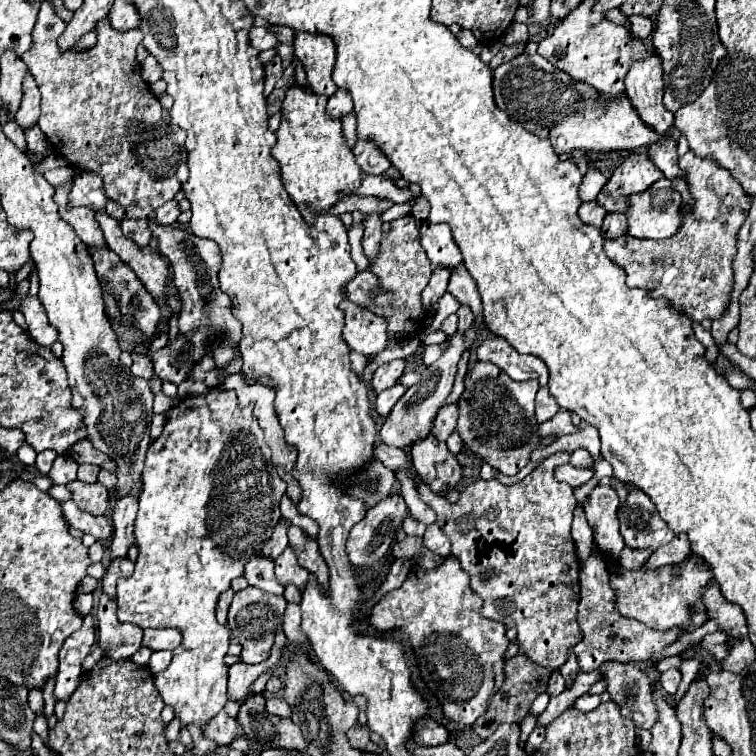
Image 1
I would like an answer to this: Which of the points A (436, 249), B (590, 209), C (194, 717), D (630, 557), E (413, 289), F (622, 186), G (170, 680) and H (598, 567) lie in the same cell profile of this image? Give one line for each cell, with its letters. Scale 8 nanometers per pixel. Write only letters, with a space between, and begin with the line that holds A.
A
B
C G
D
E
F
H

